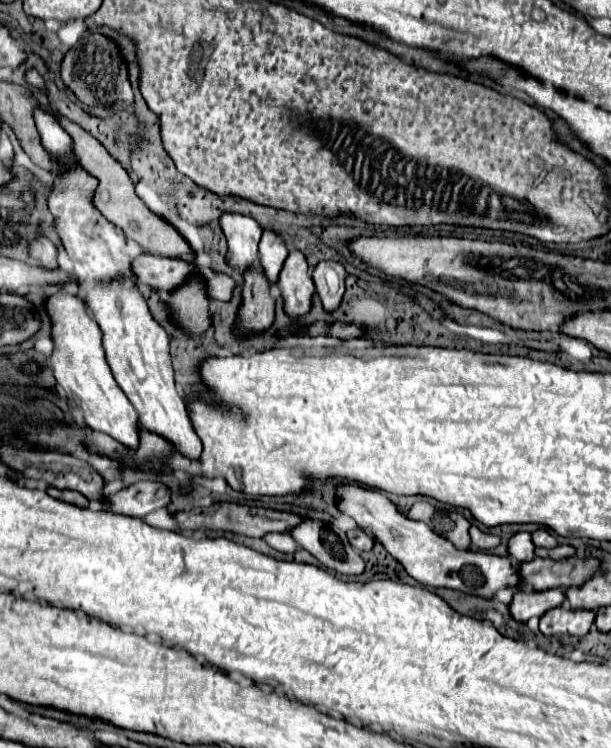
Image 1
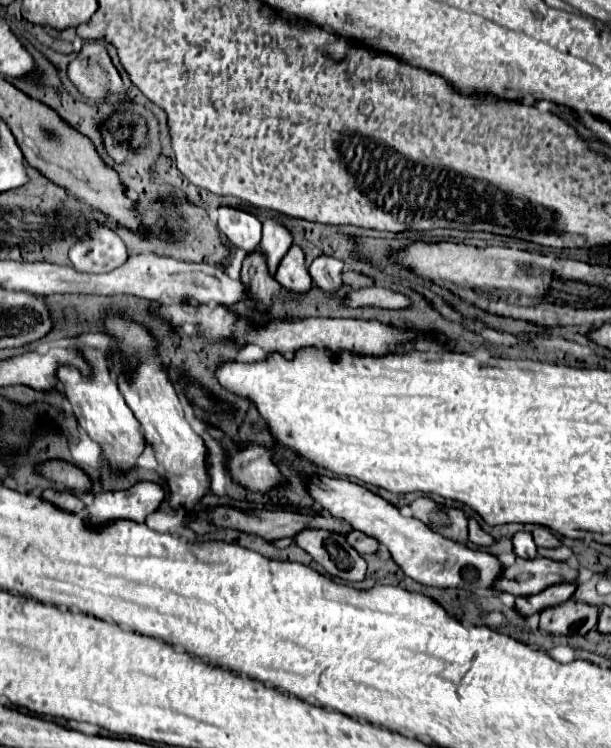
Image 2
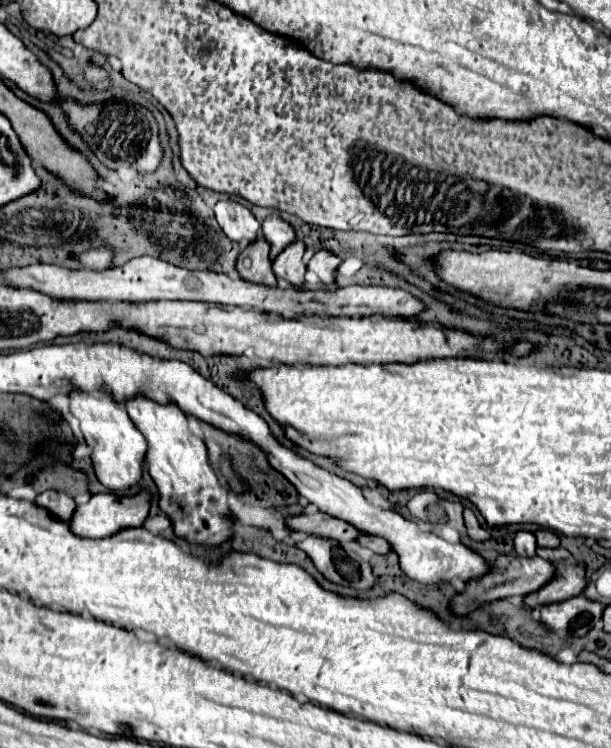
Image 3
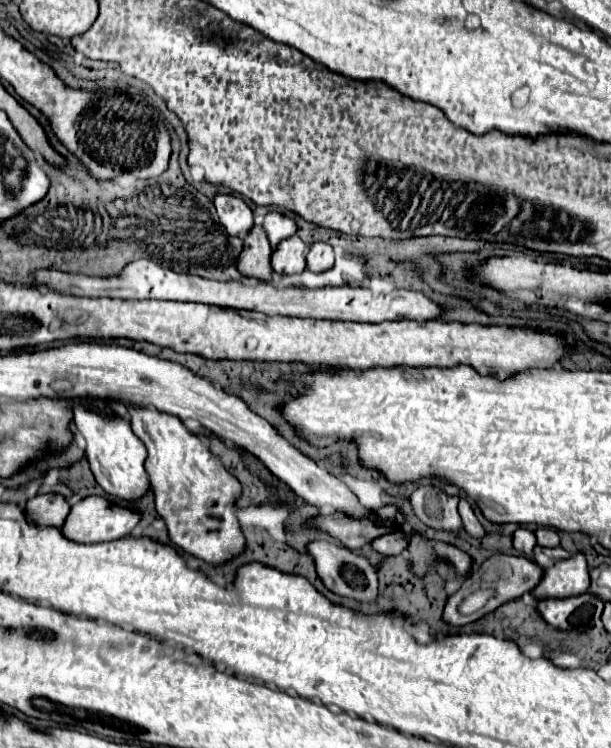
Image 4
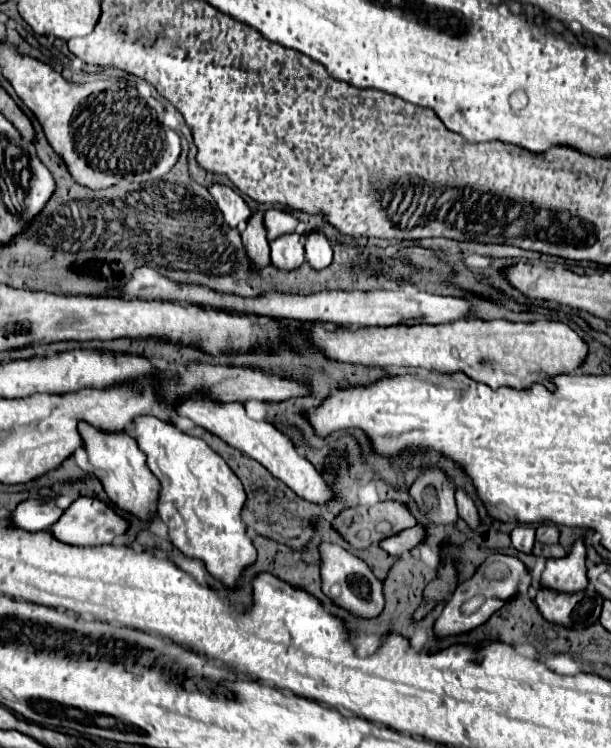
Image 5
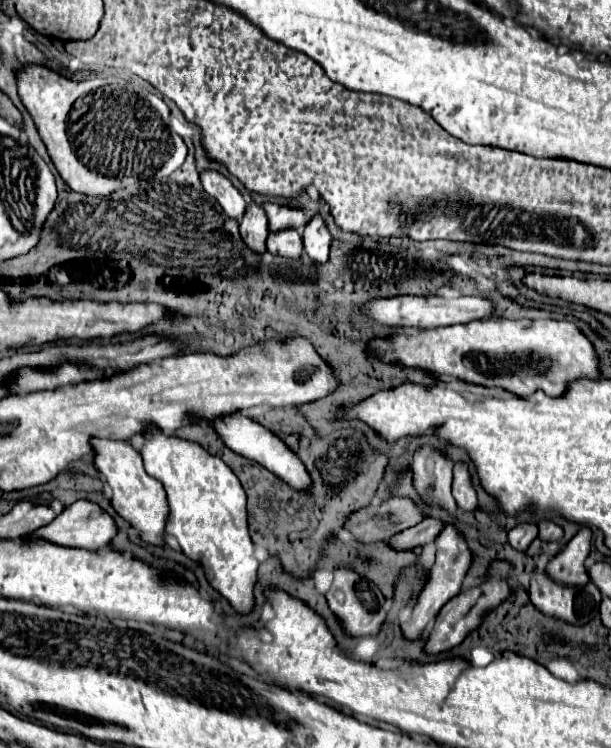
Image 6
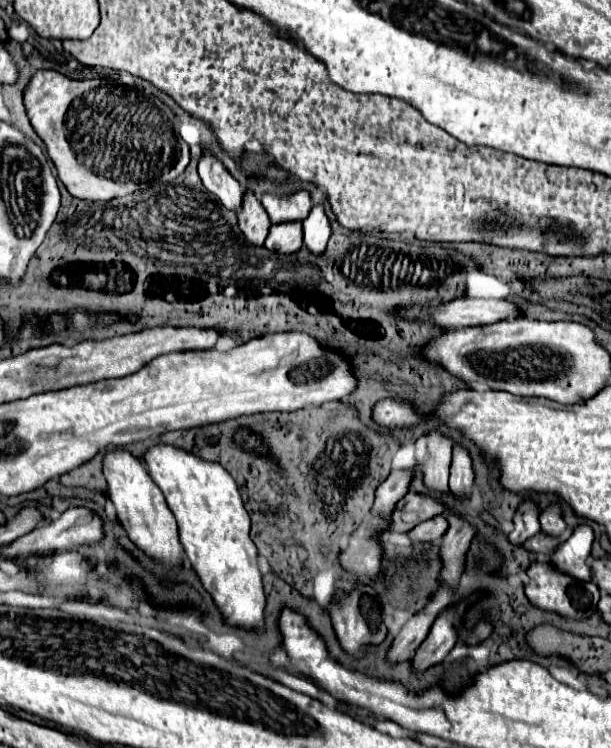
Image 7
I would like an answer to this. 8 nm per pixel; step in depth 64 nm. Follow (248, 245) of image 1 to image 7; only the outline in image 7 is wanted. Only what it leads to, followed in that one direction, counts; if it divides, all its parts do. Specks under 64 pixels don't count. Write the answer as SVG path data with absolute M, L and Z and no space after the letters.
M204 154L200 158L200 164L198 164L198 174L202 178L202 184L204 188L218 196L220 202L232 210L232 212L238 212L242 208L242 200L244 200L244 192L240 188L240 184L228 174L228 170L216 160L212 158L210 154Z

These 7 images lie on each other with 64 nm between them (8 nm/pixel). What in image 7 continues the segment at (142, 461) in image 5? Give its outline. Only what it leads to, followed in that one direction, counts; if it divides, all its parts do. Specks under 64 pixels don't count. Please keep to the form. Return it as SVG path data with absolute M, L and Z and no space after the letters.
M112 448L104 454L102 470L104 470L106 482L108 482L108 494L110 494L110 500L114 502L118 520L124 526L124 530L128 530L130 540L160 562L166 562L166 564L182 562L184 552L178 542L174 514L168 510L164 494L160 492L156 482L152 482L150 474L142 466L142 462L126 450Z

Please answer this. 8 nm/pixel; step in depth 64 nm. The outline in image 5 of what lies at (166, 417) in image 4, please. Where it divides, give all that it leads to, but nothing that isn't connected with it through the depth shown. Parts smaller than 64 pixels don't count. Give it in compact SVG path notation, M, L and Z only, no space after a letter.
M136 416L132 430L140 450L148 456L150 472L160 482L158 516L168 526L172 544L188 558L202 560L206 570L226 586L234 586L242 570L256 560L256 550L240 518L246 500L242 482L204 440L188 436L172 422L156 416Z

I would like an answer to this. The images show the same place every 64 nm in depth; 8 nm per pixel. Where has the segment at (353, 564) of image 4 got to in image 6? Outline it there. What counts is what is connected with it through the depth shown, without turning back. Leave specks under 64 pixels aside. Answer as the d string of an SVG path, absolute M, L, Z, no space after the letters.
M336 566L334 568L334 580L330 590L326 592L326 600L330 610L342 620L344 628L352 636L366 636L366 634L376 634L380 624L386 620L386 598L380 592L380 588L368 580L366 576L358 574L356 570L348 566Z

